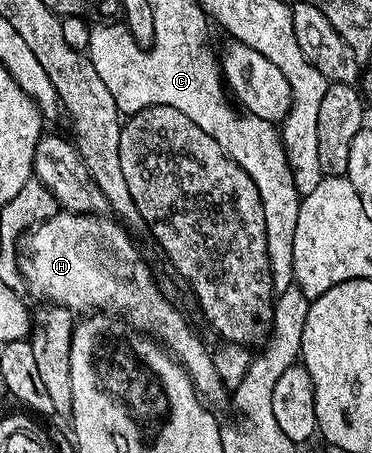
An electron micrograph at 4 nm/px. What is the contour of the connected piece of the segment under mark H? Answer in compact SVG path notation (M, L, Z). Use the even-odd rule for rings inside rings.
M59 210L55 216L36 224L18 242L19 272L23 275L26 291L40 296L40 301L70 308L75 314L87 314L92 310L110 310L115 314L125 314L130 327L140 333L150 334L183 365L191 376L191 381L195 383L195 391L204 401L221 399L225 395L225 389L222 378L217 374L212 349L203 345L202 340L187 325L186 318L163 297L150 266L143 261L142 254L135 249L127 235L128 229L110 215Z

